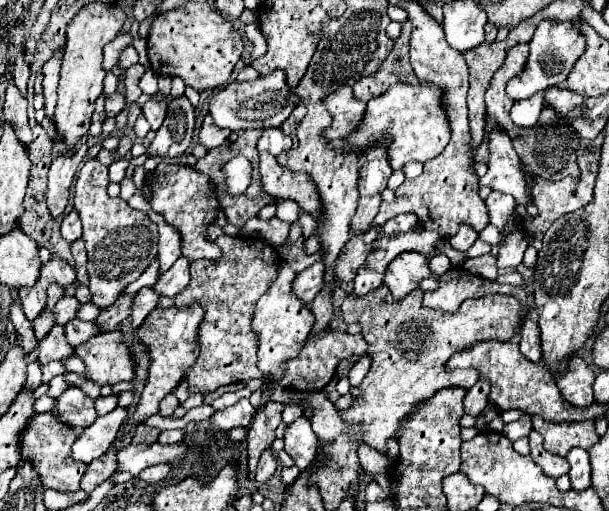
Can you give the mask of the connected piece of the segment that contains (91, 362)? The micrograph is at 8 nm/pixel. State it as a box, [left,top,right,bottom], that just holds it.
[74,330,136,386]

